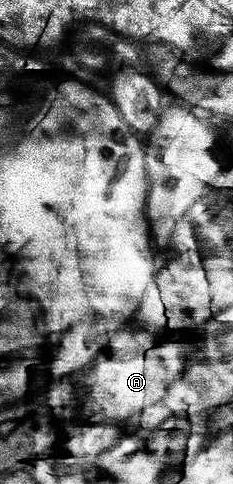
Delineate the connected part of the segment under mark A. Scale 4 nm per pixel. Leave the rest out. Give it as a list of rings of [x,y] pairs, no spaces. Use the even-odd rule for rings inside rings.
[[[162,339],[149,345],[139,353],[114,357],[101,355],[83,370],[84,377],[84,413],[92,423],[121,423],[128,421],[154,406],[161,406],[165,399],[166,390],[181,374],[188,363],[184,357],[184,349],[178,339]]]

